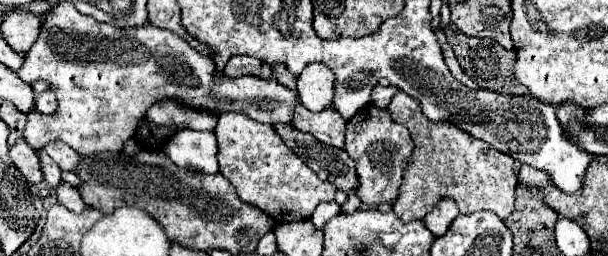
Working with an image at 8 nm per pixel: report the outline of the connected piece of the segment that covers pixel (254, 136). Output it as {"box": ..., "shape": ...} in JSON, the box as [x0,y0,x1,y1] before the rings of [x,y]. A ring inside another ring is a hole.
{"box":[214,112,336,224],"shape":[[[226,112],[218,118],[214,130],[218,138],[220,172],[236,188],[240,200],[260,208],[276,224],[306,220],[320,202],[332,202],[336,186],[320,180],[286,142],[276,134],[272,124],[260,124],[246,118],[242,112]]]}

